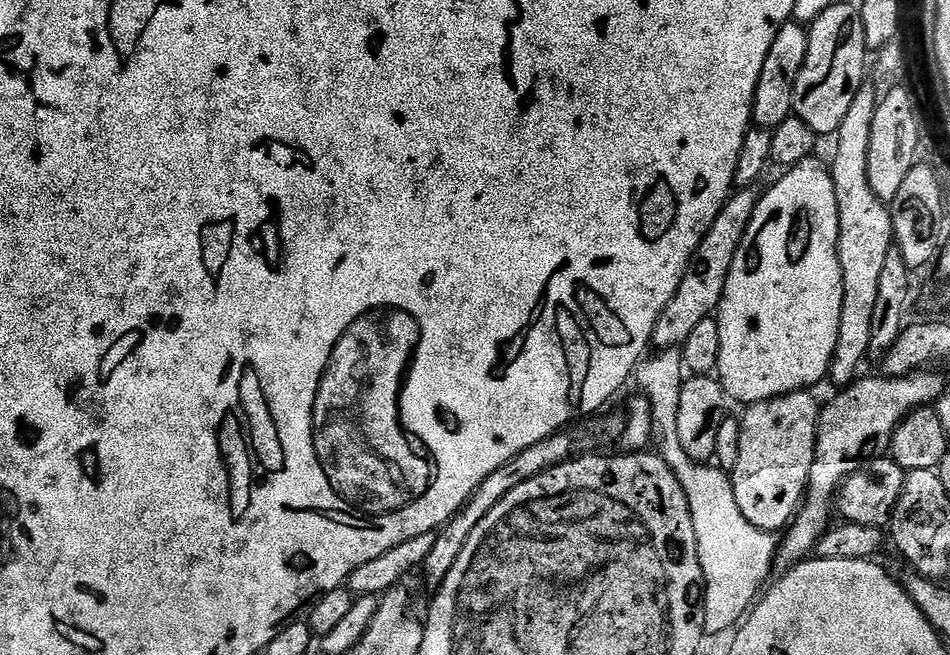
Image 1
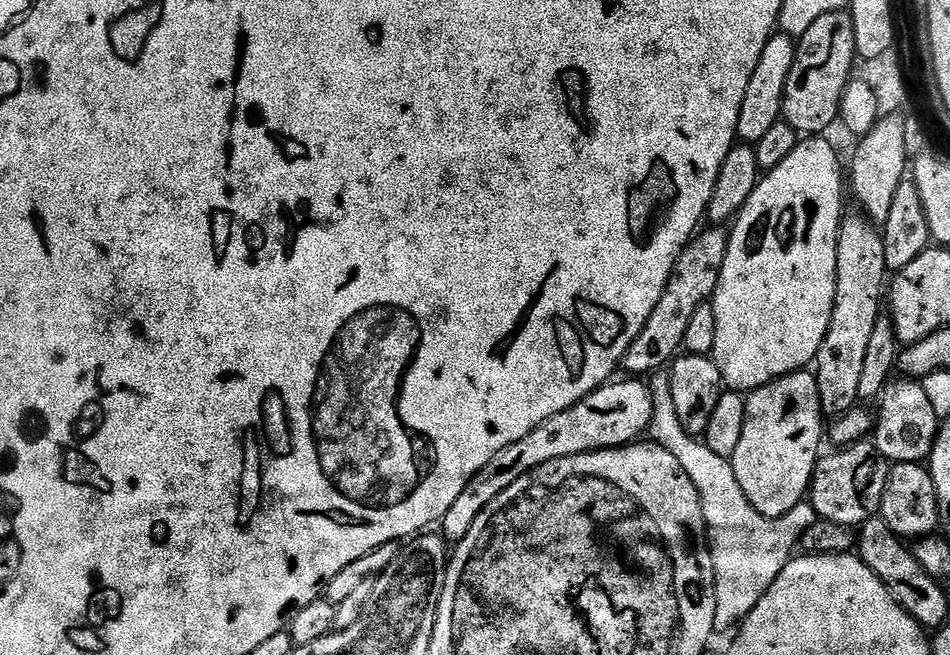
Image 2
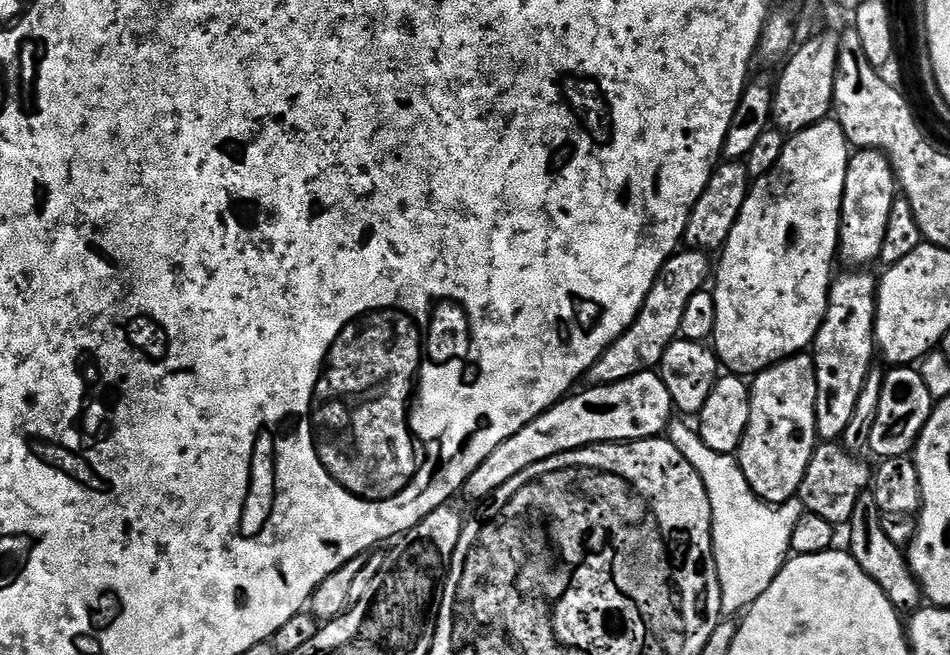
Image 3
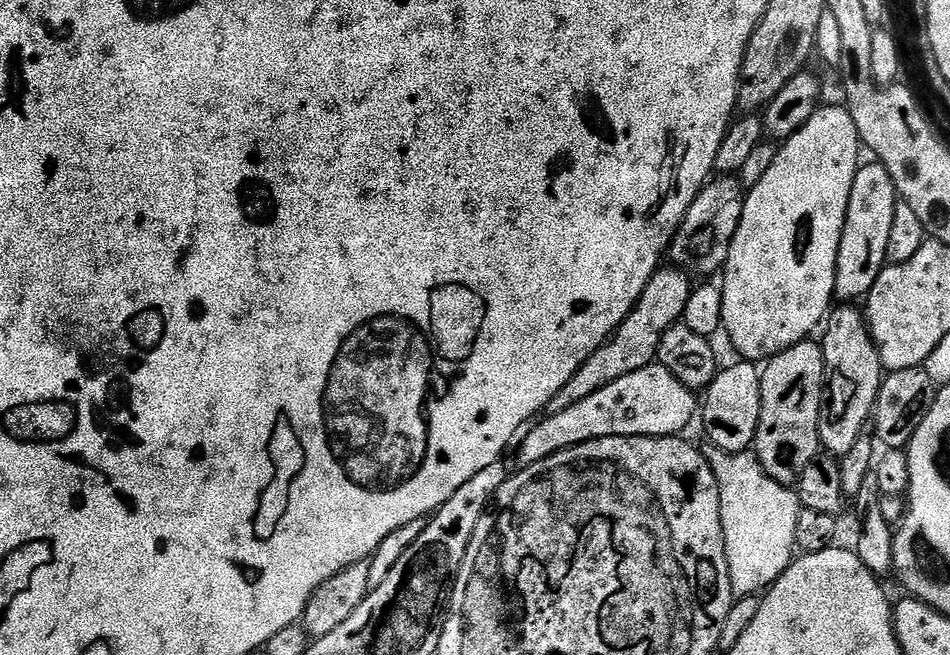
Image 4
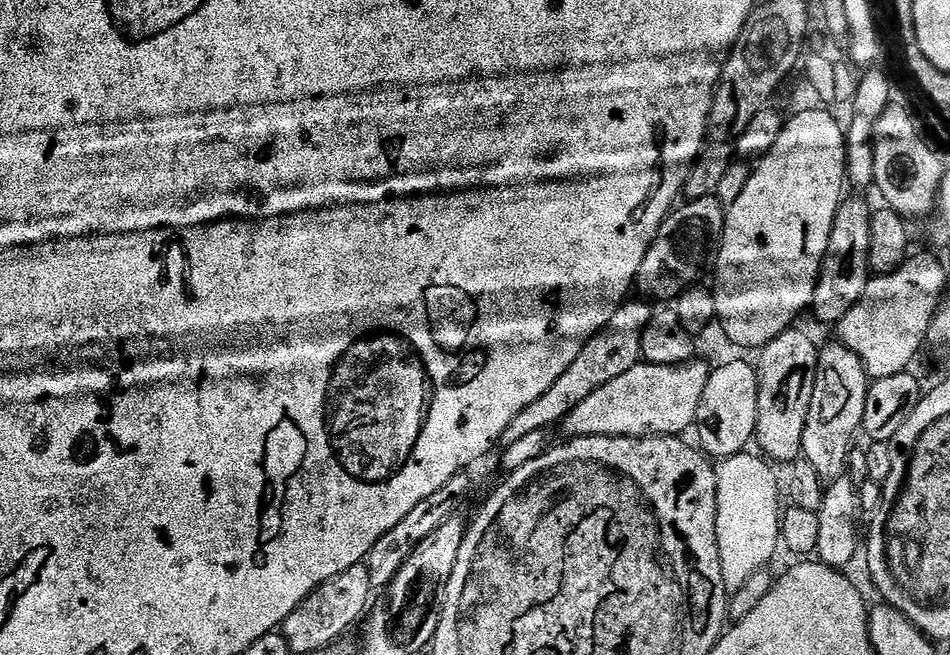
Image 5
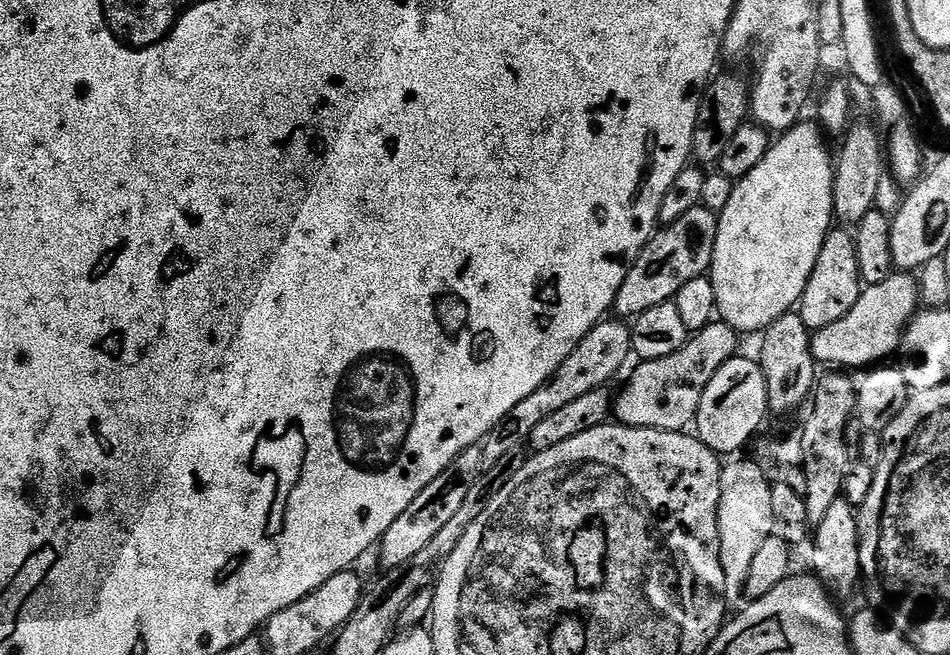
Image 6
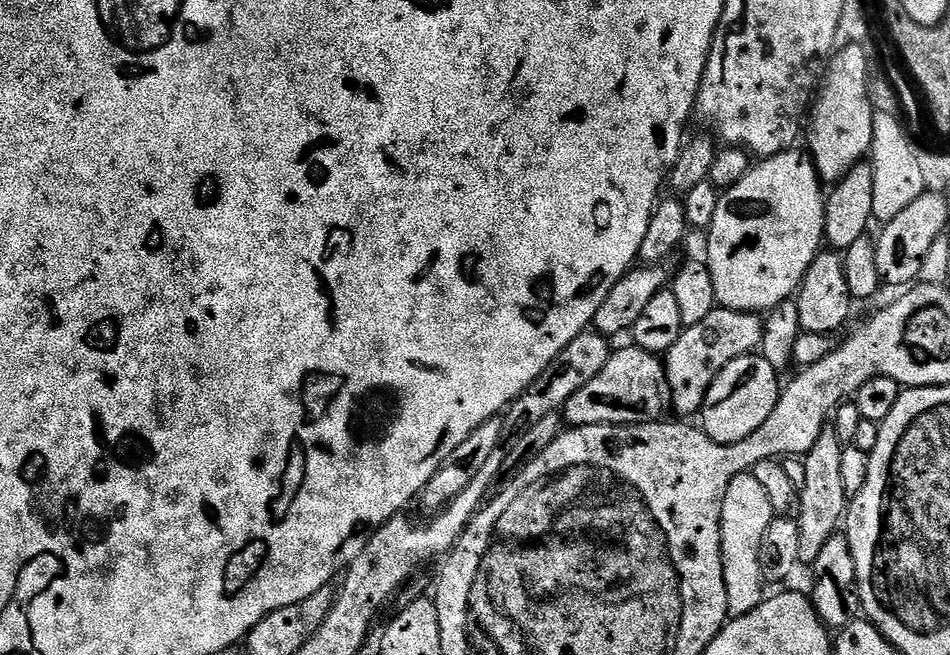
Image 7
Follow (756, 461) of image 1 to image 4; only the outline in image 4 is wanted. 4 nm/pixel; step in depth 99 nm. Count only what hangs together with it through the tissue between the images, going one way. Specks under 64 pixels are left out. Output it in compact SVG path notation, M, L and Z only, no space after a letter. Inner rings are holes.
M806 339L773 356L759 373L760 413L754 455L760 469L779 484L795 485L800 472L813 463L812 455L818 452L816 421L822 403L823 370L819 343Z

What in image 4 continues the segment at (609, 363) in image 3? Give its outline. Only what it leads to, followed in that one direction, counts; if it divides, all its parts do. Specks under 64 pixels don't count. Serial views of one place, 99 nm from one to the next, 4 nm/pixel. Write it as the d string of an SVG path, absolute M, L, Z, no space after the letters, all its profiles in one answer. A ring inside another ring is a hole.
M670 266L657 269L650 282L646 282L646 290L642 290L628 317L612 331L608 341L601 348L594 350L594 354L590 354L590 358L582 362L574 378L570 378L570 382L566 382L566 386L562 386L558 394L554 394L547 411L553 413L566 410L582 402L582 398L590 398L590 394L602 390L602 386L610 386L610 382L618 382L618 378L626 378L626 374L634 374L647 368L657 357L660 339L666 334L666 330L681 323L686 302L691 298L693 291L693 281L685 273Z

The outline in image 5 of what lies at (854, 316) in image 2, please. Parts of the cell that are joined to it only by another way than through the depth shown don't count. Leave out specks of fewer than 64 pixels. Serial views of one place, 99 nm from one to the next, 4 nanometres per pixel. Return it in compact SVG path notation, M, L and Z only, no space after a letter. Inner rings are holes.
M839 342L819 349L820 361L816 367L814 394L806 418L806 430L802 434L802 456L817 472L822 482L840 478L846 470L850 451L848 443L855 432L861 431L866 410L866 394L870 377L862 366L858 354Z

